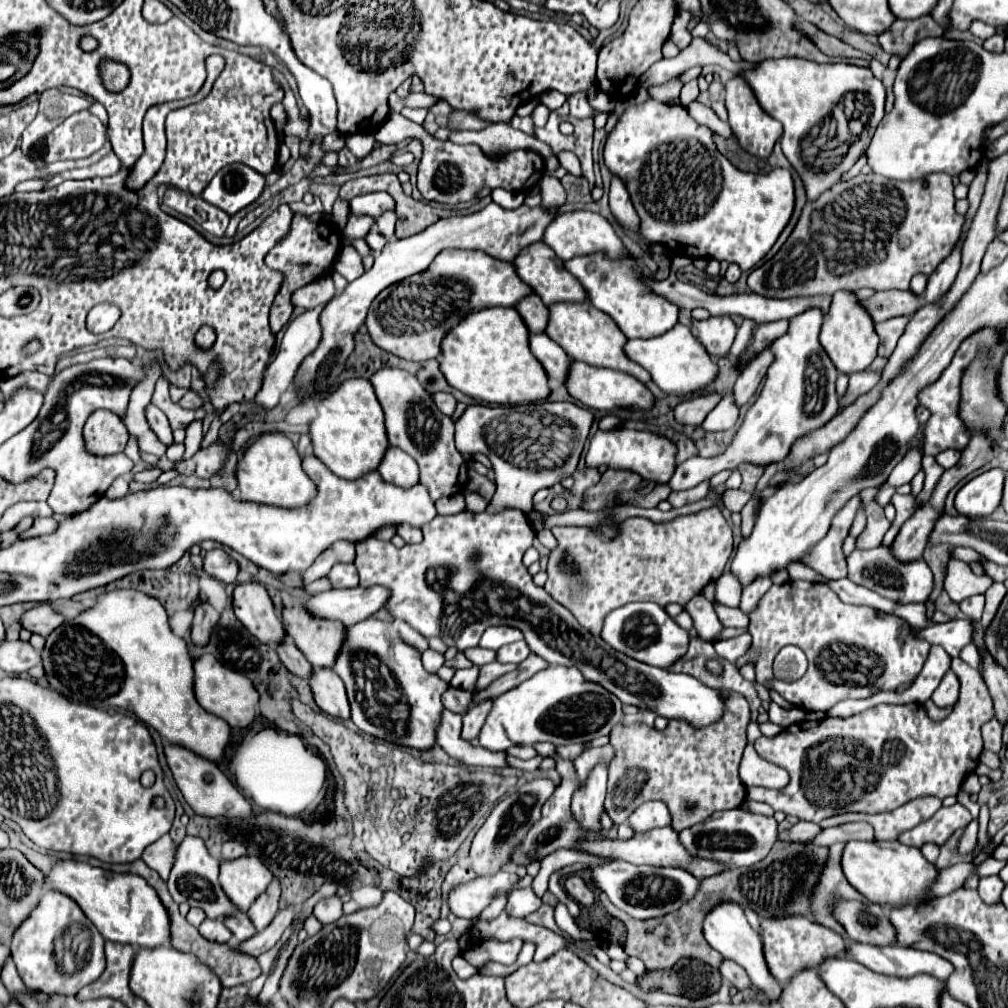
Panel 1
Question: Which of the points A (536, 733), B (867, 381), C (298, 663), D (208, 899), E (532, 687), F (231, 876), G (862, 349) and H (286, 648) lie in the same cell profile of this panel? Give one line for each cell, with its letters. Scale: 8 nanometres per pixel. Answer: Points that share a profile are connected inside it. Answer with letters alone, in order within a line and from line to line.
A E
B
C H
D
F
G

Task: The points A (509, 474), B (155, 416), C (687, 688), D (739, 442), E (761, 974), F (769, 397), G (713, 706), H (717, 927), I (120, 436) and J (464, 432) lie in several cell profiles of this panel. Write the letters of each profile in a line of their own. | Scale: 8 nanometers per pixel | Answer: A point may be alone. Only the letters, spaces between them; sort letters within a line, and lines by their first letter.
A J
B
C G
D F
E H
I

